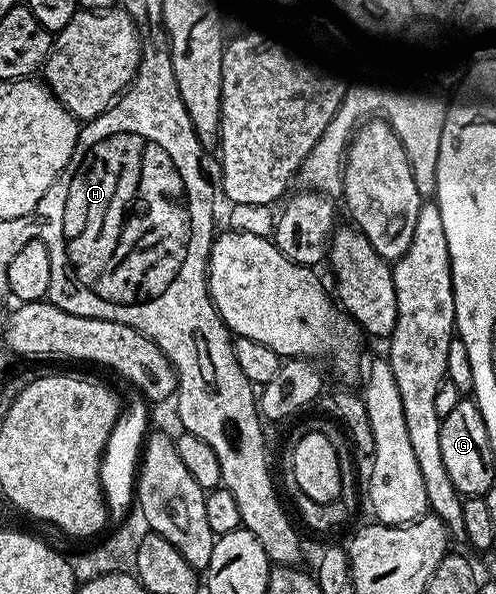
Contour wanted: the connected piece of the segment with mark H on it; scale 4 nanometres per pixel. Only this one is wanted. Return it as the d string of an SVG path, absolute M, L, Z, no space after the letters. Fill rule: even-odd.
M144 46L141 51L139 67L135 78L131 80L126 91L116 98L115 102L100 113L96 119L84 122L79 129L79 140L73 149L73 157L69 157L69 165L55 178L53 185L41 197L37 208L39 222L39 238L49 249L49 289L46 298L57 309L89 319L104 319L117 321L121 325L129 325L134 331L140 331L146 339L152 339L161 349L161 353L171 362L177 380L177 400L179 399L179 419L183 422L182 430L189 435L201 437L213 453L217 453L217 461L221 465L222 486L233 493L233 501L237 501L237 509L241 513L241 524L265 549L268 560L275 565L295 565L299 559L299 535L283 508L277 483L271 480L271 467L267 464L267 443L263 440L263 427L257 406L256 388L241 373L241 365L237 365L235 344L232 332L228 331L219 316L219 310L211 301L211 293L207 285L207 264L211 257L211 245L215 228L215 191L209 180L203 176L203 167L199 164L201 144L195 135L195 127L191 124L189 113L181 101L181 93L177 89L177 77L173 73L170 50L159 47Z

